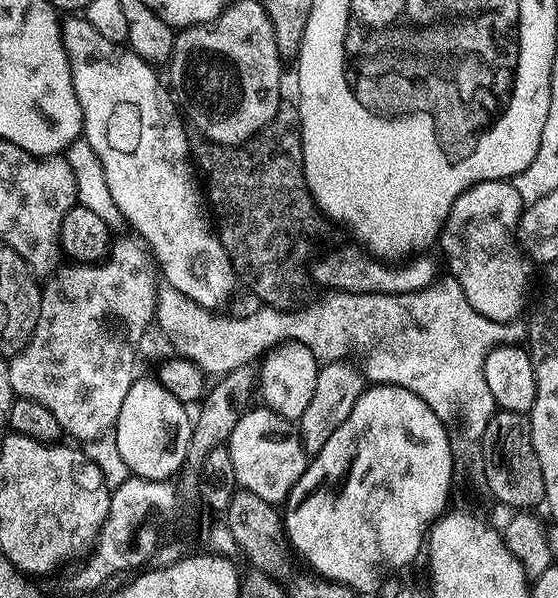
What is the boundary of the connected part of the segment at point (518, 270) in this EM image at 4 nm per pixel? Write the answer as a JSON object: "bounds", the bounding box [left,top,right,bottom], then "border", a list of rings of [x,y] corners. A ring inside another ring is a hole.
{"bounds":[437,179,533,323],"border":[[[502,179],[473,185],[461,193],[461,197],[453,201],[453,209],[449,209],[449,217],[437,240],[438,250],[443,250],[449,258],[455,259],[456,273],[464,275],[469,282],[495,279],[495,287],[462,288],[461,294],[477,313],[481,313],[481,317],[514,323],[522,316],[519,314],[527,303],[533,268],[532,260],[524,254],[516,239],[519,216],[524,210],[523,198],[517,193],[514,182]]]}

